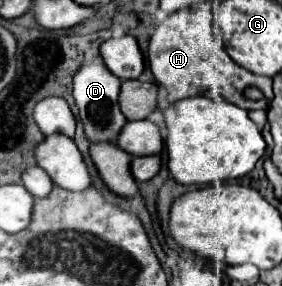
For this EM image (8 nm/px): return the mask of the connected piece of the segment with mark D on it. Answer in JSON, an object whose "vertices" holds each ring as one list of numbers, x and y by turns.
{"vertices":[[103,60,85,62,83,68,79,68,75,72,75,76,73,76,73,98,75,98,75,104,79,108,79,118,85,124,85,134,91,142,117,140,123,124,127,122,127,118,121,114,119,104,117,104,119,86,121,86,121,80,105,68]]}

